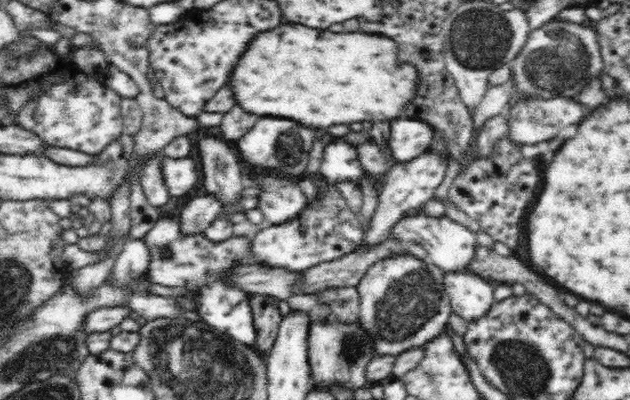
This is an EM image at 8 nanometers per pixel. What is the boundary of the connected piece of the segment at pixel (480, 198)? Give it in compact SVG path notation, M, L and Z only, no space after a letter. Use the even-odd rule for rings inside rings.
M507 136L498 140L492 148L492 154L478 156L464 174L454 179L447 193L448 203L477 220L482 231L495 241L506 244L512 251L518 246L518 229L522 230L522 220L536 198L536 190L542 178L538 158L525 158L520 152L521 148L514 146Z

